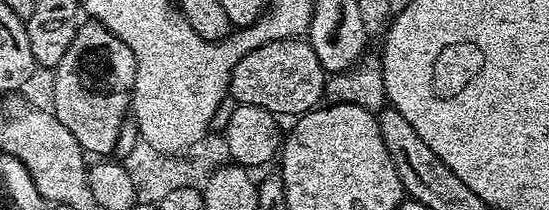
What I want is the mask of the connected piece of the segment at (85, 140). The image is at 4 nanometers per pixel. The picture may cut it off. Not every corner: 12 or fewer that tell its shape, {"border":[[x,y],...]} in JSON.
{"border":[[80,22],[53,68],[53,113],[91,157],[131,109],[133,49]]}

